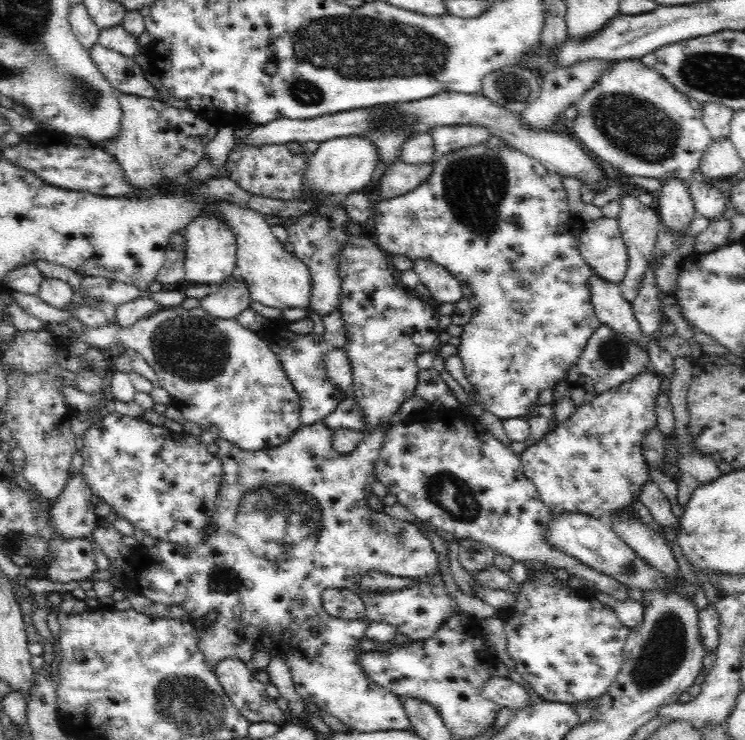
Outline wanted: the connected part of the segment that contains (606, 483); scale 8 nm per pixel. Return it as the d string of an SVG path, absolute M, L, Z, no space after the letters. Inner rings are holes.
M652 364L647 365L647 368L640 372L632 378L628 378L609 392L600 393L596 398L593 398L586 406L579 406L575 408L575 411L562 423L562 426L558 426L554 432L549 432L541 440L529 447L526 447L519 455L521 460L521 465L523 466L524 474L532 481L532 484L537 488L537 493L544 503L546 508L550 509L552 514L562 513L564 511L568 512L583 512L584 514L590 514L594 517L605 518L610 515L614 510L618 508L625 508L628 505L632 505L632 502L639 498L639 492L641 488L648 482L652 481L650 479L650 466L647 464L643 450L642 442L644 438L650 434L652 428L658 428L658 415L656 413L656 399L661 394L660 393L660 382L662 379L656 374L652 369Z

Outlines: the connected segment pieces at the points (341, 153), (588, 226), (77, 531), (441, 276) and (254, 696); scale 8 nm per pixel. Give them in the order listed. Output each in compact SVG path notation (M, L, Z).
M340 136L325 140L317 144L316 150L311 153L307 160L307 169L305 170L307 188L321 192L322 194L334 195L346 195L352 190L361 190L370 182L370 178L372 178L378 162L379 156L376 145L370 142L365 136Z
M600 217L584 222L584 230L578 238L580 258L600 279L618 283L626 274L628 253L617 219Z
M68 472L64 490L52 503L49 510L50 524L57 536L66 538L87 538L92 540L92 528L99 517L94 513L92 489L83 477L83 472Z
M422 259L414 261L413 269L418 273L419 282L430 291L430 300L436 305L454 305L464 300L460 281L448 269Z
M224 659L215 664L213 671L233 705L249 723L279 724L284 719L276 700L265 693L266 685L254 677L249 664L238 659Z

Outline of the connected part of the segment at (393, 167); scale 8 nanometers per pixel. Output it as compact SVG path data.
M400 160L390 164L378 180L378 199L388 202L406 195L424 183L430 172L432 172L430 164L410 165Z

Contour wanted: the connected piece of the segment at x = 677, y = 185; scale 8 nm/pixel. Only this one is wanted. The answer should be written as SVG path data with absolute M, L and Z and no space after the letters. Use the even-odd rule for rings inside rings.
M662 178L662 186L658 188L656 192L657 197L654 201L658 202L658 212L660 212L660 220L663 226L667 226L671 232L678 234L680 230L683 232L688 232L688 226L692 222L693 216L696 214L695 206L693 205L693 200L690 196L690 191L688 190L687 181L681 178Z

